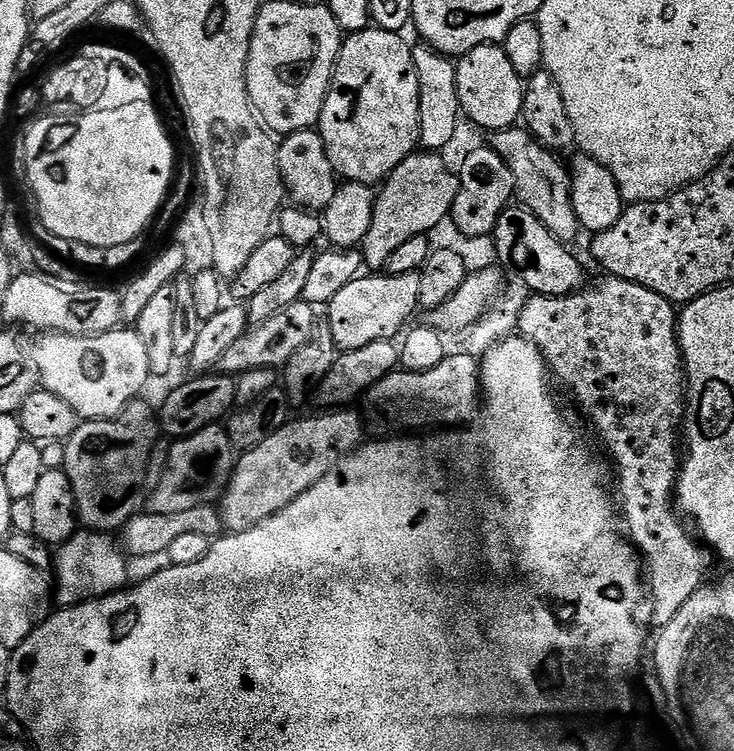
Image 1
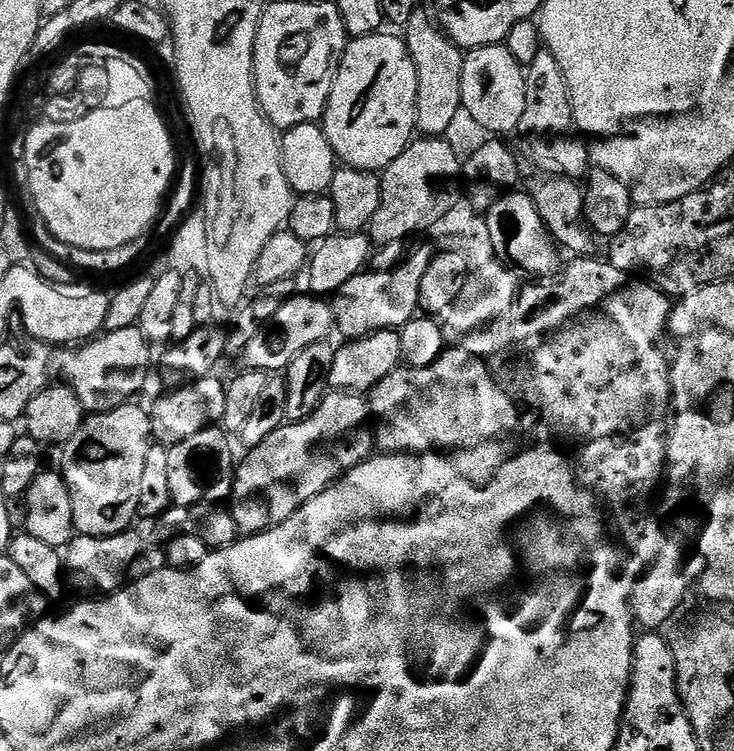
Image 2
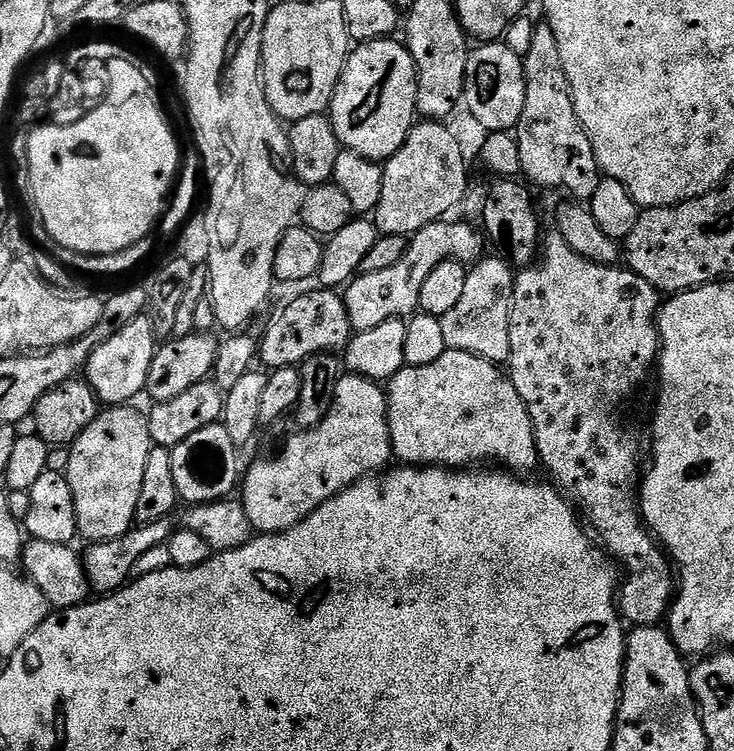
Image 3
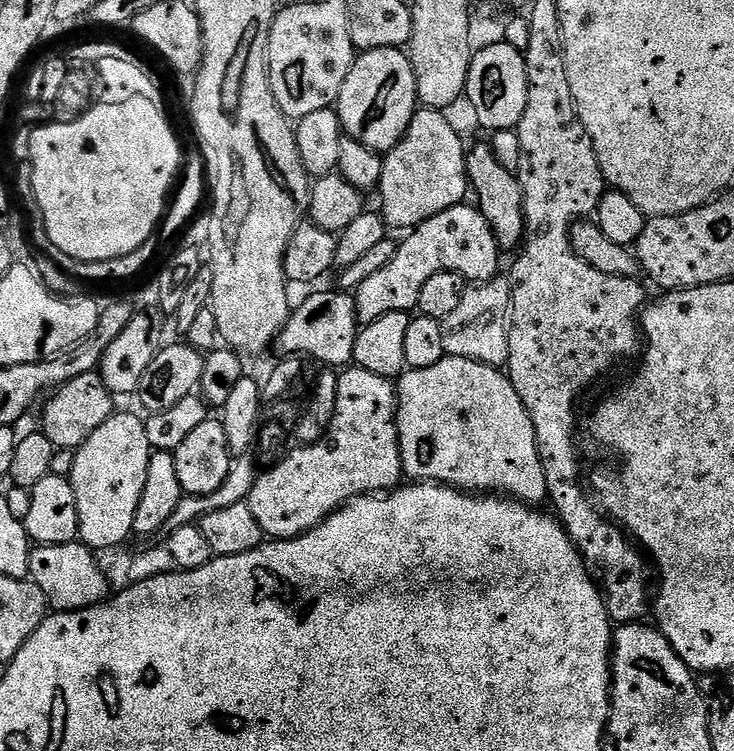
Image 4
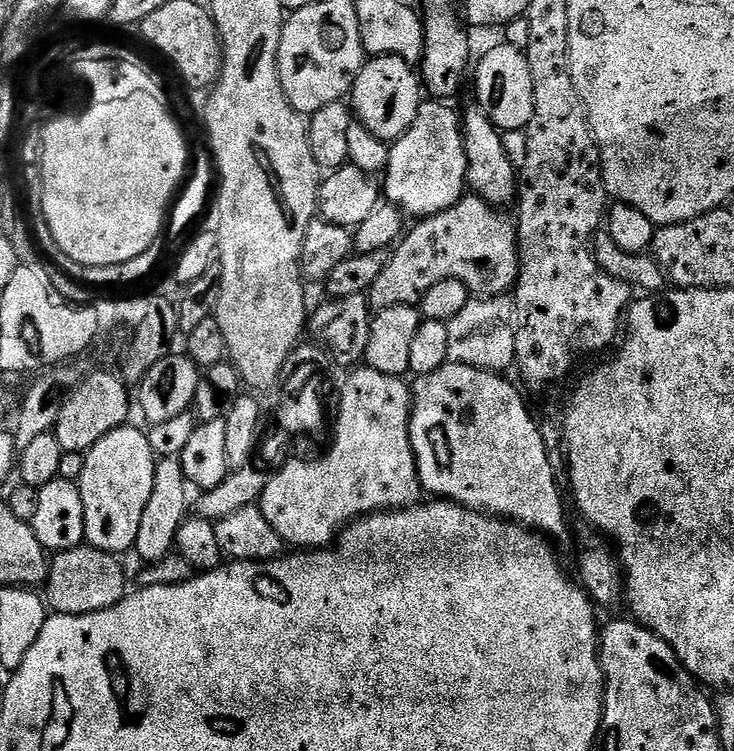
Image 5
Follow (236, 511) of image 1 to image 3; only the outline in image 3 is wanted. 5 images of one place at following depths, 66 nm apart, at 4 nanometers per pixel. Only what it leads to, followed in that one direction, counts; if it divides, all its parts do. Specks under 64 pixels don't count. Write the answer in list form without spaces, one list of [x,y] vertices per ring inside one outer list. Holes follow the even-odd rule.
[[[341,375],[336,382],[332,407],[324,420],[316,427],[297,431],[296,434],[285,442],[284,449],[273,460],[260,460],[249,468],[247,465],[243,473],[238,499],[257,533],[275,534],[290,530],[350,485],[365,476],[383,473],[394,460],[388,425],[388,397],[377,381],[368,380],[365,376]]]

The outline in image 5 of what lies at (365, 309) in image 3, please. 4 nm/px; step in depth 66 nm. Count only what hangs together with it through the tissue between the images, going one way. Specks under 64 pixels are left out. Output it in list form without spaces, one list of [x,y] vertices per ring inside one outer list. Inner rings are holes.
[[[475,194],[465,195],[464,199],[457,202],[454,206],[450,206],[450,210],[442,210],[433,216],[423,217],[419,222],[405,231],[402,239],[391,249],[388,261],[386,262],[386,270],[382,270],[382,274],[378,274],[378,278],[374,282],[374,286],[369,288],[366,295],[373,309],[393,308],[394,306],[406,306],[407,304],[419,305],[420,299],[426,294],[426,290],[430,290],[430,286],[434,286],[437,282],[443,280],[460,280],[465,284],[469,293],[475,294],[480,298],[491,298],[493,296],[503,296],[511,293],[516,287],[516,278],[520,275],[520,253],[518,251],[518,228],[515,223],[512,224],[504,217],[503,211],[497,210],[492,205],[486,203],[481,196]]]

